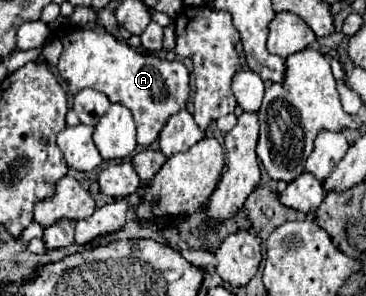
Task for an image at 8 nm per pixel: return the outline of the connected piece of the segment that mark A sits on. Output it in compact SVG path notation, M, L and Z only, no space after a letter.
M69 28L61 34L57 32L57 38L63 44L57 70L67 82L71 94L81 92L83 88L93 88L103 92L111 102L127 106L133 112L137 124L137 142L141 146L155 142L161 126L165 126L165 118L185 108L191 86L189 70L183 62L139 54L103 28Z

